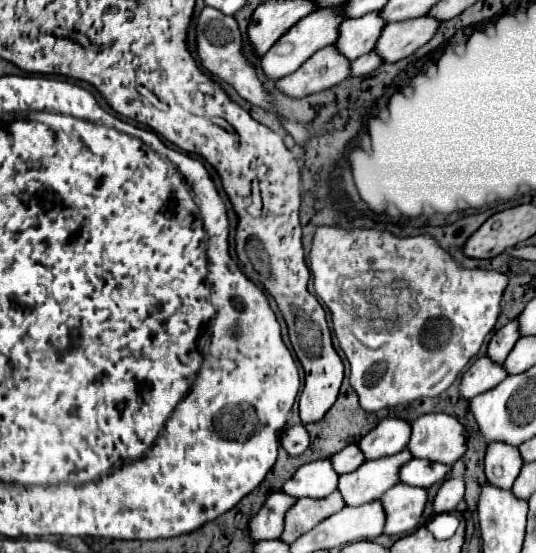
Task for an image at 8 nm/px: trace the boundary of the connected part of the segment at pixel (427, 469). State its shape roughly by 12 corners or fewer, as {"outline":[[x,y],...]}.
{"outline":[[409,460],[399,468],[399,484],[429,488],[451,466]]}

